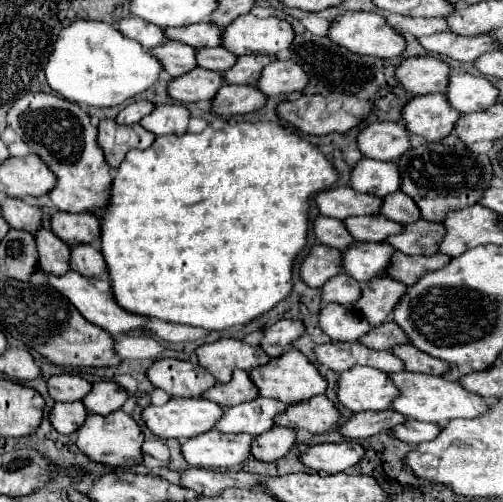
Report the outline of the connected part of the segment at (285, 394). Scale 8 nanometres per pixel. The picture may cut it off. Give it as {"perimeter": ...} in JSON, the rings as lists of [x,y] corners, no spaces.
{"perimeter":[[[290,349],[282,357],[270,359],[268,365],[252,369],[250,377],[258,385],[262,397],[272,397],[272,399],[284,401],[286,405],[308,401],[314,395],[322,395],[326,391],[326,387],[328,387],[326,379],[322,379],[322,375],[318,373],[318,369],[298,349]]]}

